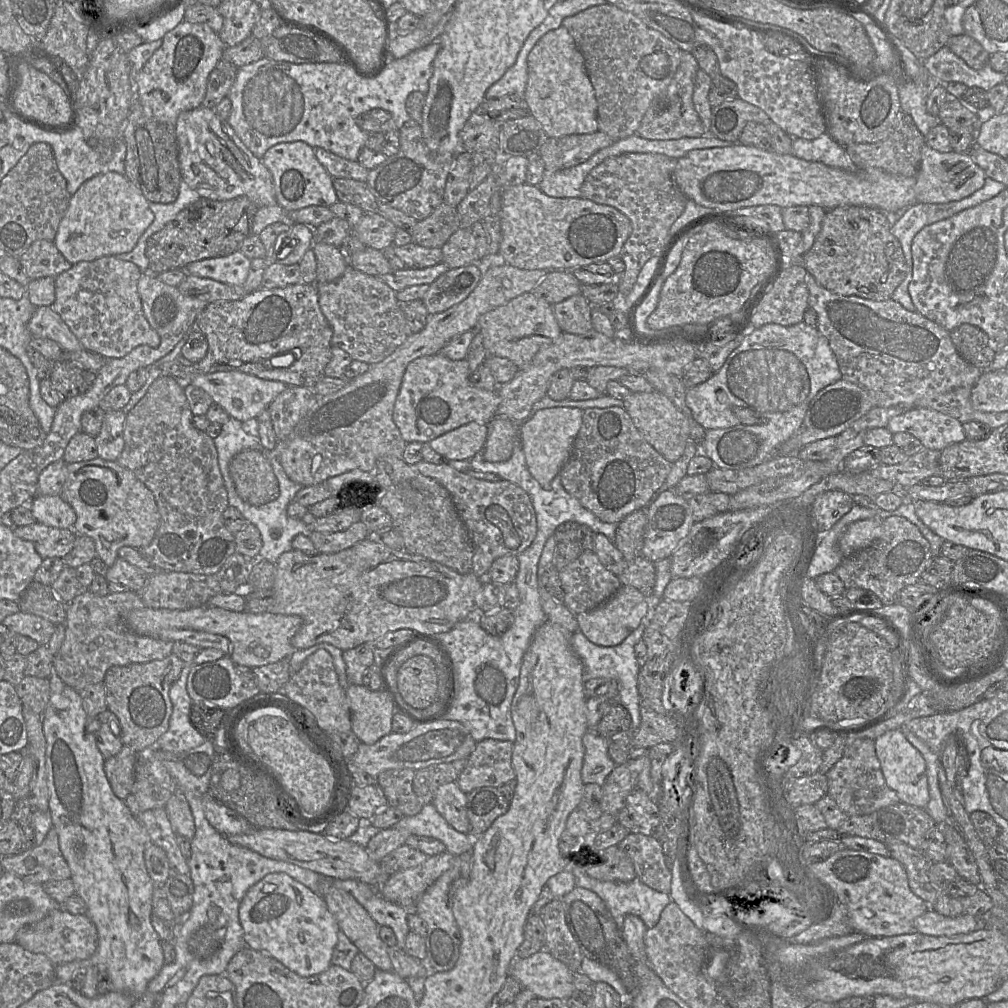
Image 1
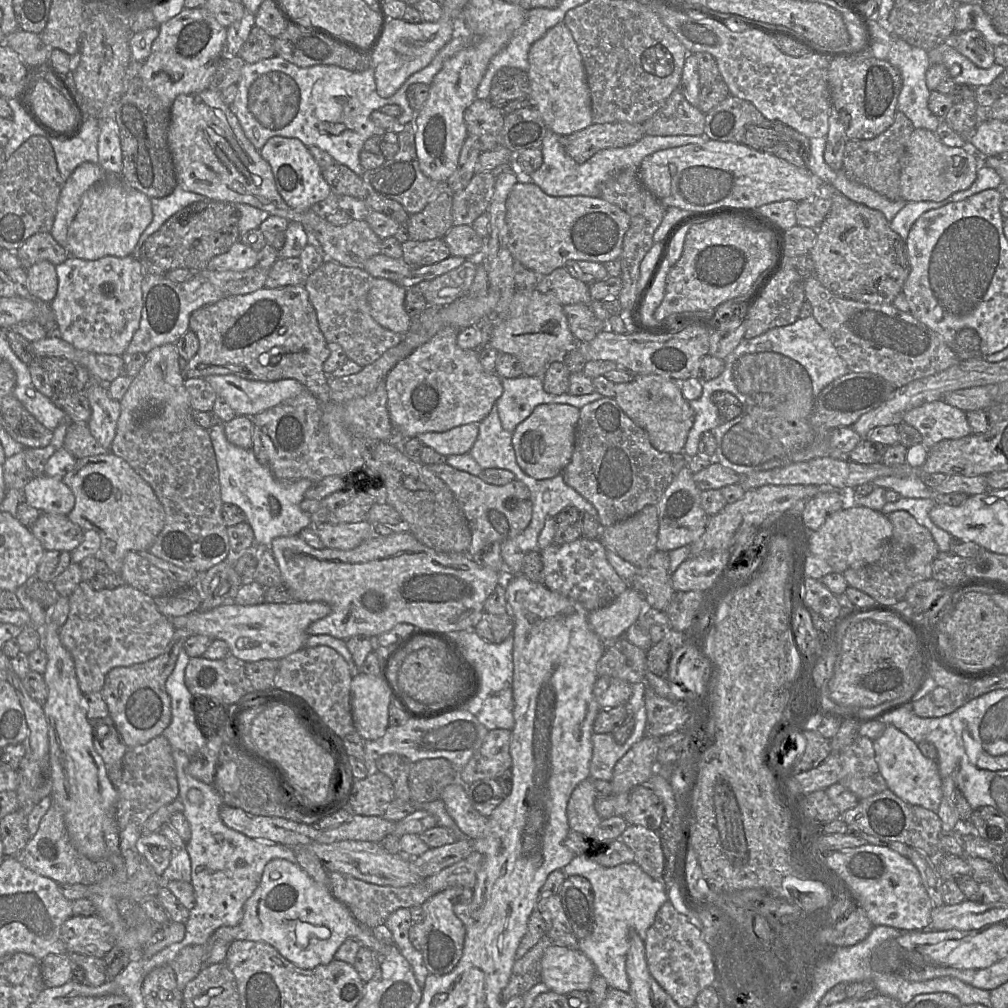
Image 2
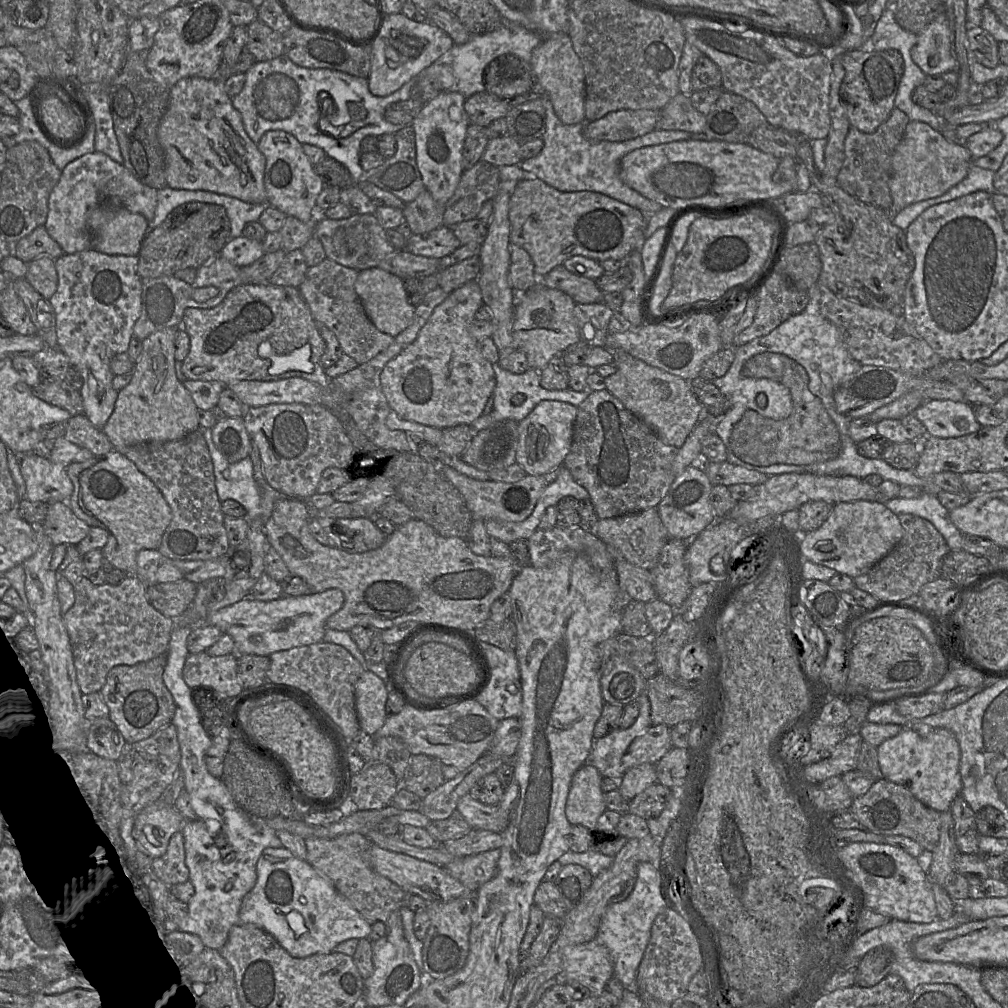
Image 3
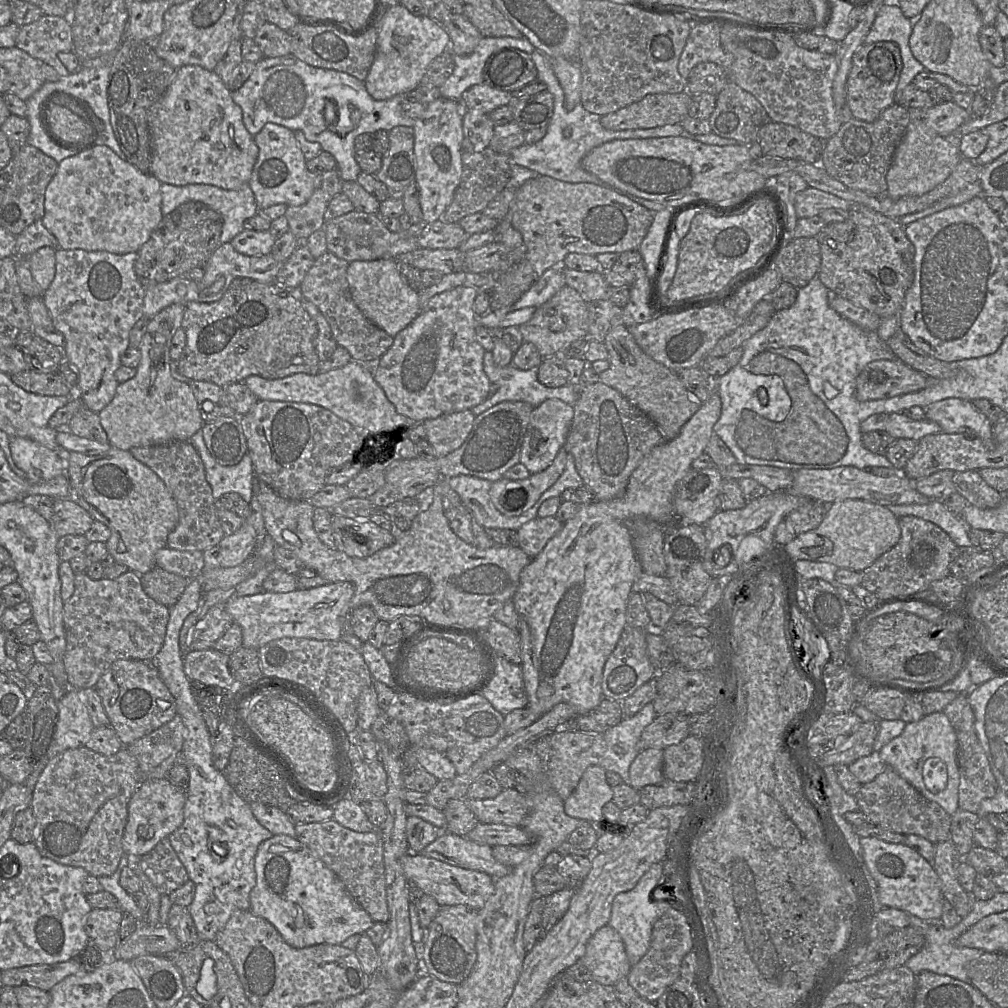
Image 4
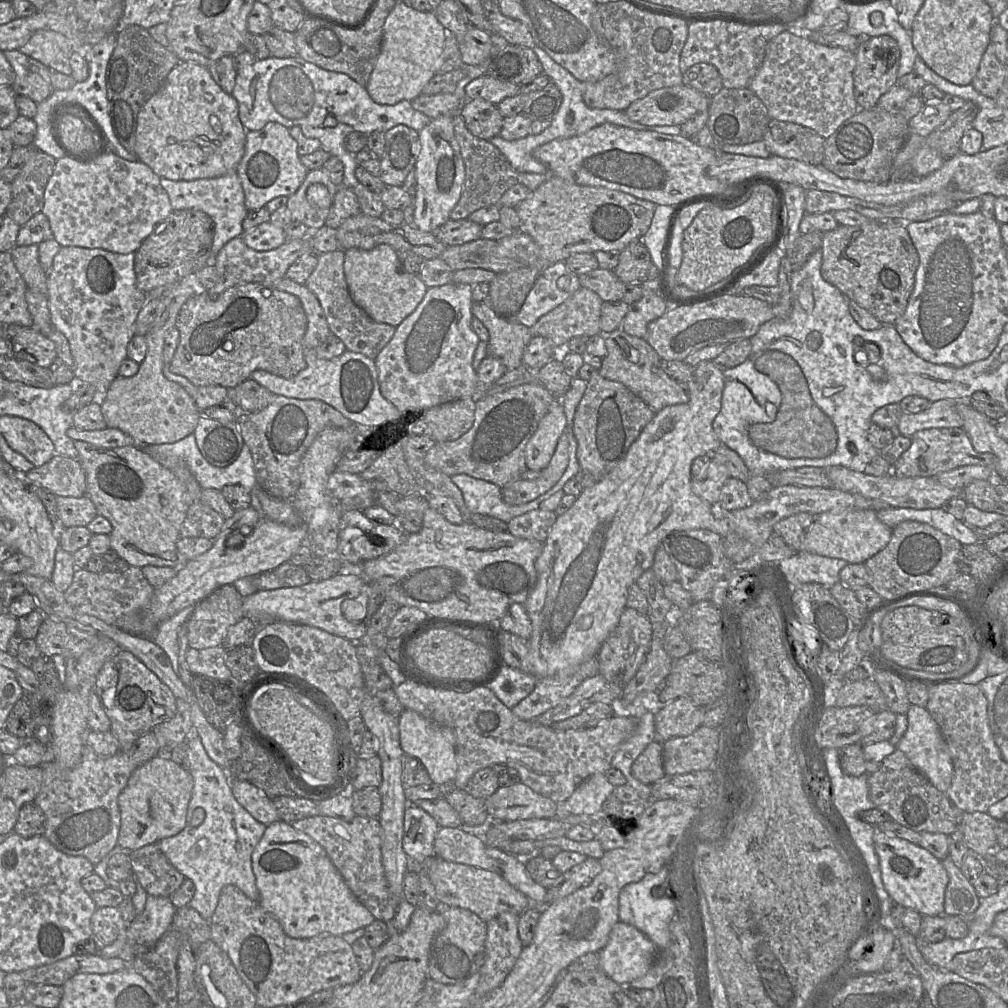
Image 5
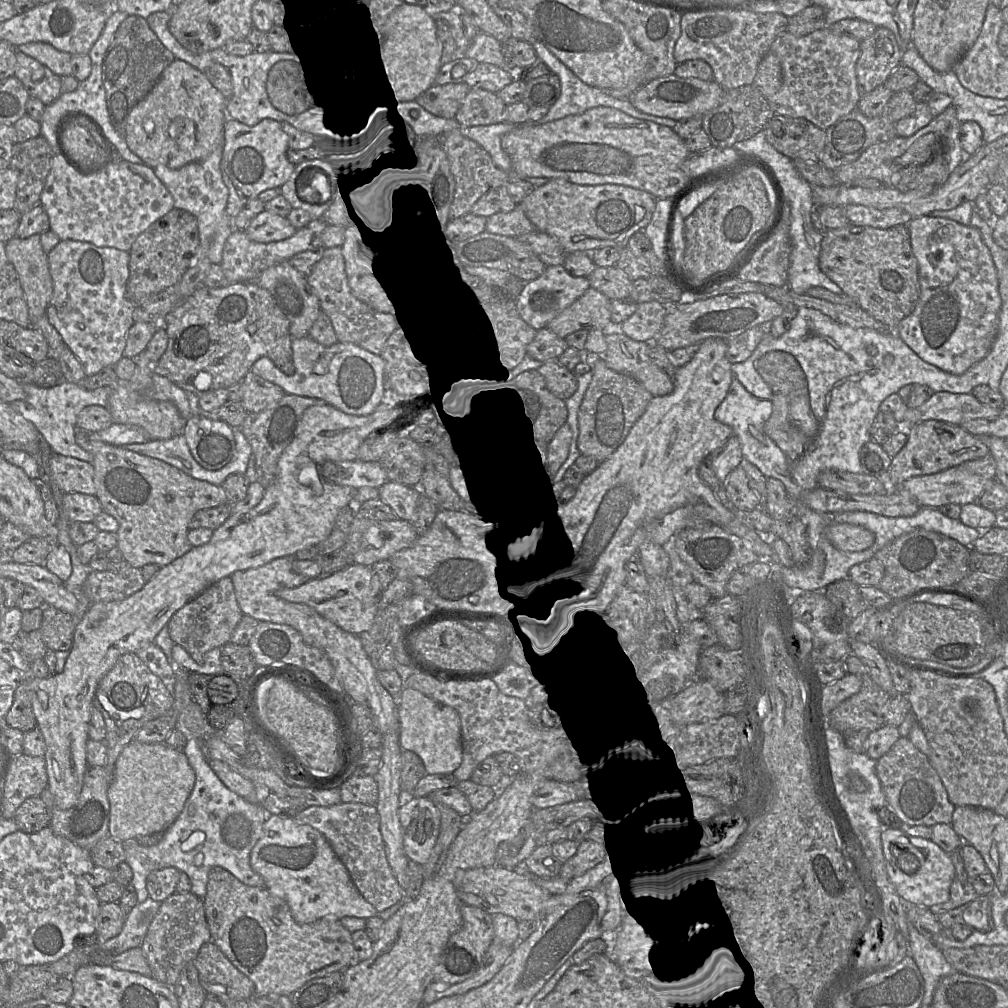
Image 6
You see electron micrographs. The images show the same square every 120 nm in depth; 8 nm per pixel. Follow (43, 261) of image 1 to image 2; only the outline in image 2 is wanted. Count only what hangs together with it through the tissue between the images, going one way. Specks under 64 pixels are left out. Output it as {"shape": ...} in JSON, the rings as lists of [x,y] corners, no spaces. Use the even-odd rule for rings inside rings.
{"shape":[[[39,232],[30,236],[17,250],[21,267],[28,269],[33,264],[47,260],[55,266],[64,262],[69,254],[59,245],[50,232]]]}

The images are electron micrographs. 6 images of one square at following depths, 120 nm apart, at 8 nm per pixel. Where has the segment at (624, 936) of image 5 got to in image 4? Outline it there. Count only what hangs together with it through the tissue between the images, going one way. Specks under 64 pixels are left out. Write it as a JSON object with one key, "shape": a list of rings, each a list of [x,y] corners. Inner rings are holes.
{"shape":[[[609,925],[599,929],[589,939],[585,954],[579,961],[586,966],[592,980],[606,987],[613,987],[621,979],[627,978],[632,968],[621,936]]]}

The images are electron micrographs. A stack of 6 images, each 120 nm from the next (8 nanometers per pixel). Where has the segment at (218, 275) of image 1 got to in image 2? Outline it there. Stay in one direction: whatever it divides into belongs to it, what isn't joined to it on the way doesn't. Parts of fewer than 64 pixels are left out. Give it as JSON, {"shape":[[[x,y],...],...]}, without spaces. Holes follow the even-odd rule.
{"shape":[[[240,240],[230,249],[210,259],[206,269],[214,271],[244,271],[257,265],[258,252]]]}

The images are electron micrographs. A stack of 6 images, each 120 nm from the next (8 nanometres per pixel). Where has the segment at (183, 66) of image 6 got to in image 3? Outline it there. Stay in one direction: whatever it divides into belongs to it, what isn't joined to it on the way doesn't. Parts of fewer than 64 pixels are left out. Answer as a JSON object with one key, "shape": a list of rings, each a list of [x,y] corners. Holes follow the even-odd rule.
{"shape":[[[185,77],[169,91],[169,104],[158,126],[158,140],[165,155],[167,187],[204,190],[237,198],[248,203],[267,203],[264,185],[266,159],[246,133],[240,113],[224,90],[224,81],[201,77]]]}

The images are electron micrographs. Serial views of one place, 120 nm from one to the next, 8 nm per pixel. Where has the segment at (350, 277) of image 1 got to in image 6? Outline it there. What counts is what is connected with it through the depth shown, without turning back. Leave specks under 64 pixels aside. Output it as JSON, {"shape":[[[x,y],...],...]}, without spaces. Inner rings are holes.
{"shape":[[[341,247],[325,249],[307,282],[319,300],[321,311],[330,319],[338,342],[355,344],[375,355],[382,353],[397,319],[375,313],[352,295]]]}

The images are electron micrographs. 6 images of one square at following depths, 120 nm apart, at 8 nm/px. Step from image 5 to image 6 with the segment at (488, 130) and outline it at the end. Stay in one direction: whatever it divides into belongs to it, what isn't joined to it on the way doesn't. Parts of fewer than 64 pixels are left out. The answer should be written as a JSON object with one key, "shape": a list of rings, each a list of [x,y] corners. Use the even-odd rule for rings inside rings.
{"shape":[[[471,88],[459,107],[455,120],[460,127],[506,122],[506,107],[497,93]]]}

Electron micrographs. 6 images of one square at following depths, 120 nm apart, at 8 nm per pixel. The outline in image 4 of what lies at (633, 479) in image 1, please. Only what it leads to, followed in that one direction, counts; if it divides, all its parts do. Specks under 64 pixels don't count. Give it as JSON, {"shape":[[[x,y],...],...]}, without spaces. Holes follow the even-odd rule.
{"shape":[[[601,381],[582,385],[579,399],[573,405],[574,417],[564,445],[565,450],[574,457],[575,467],[584,484],[594,493],[596,501],[610,501],[621,498],[632,472],[642,459],[657,445],[666,440],[656,424],[640,409],[631,404],[622,394]]]}

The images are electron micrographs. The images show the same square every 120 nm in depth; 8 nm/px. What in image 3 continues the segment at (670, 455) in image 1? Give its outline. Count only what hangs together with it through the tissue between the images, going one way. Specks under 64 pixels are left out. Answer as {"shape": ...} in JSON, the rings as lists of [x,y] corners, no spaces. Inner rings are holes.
{"shape":[[[612,350],[617,371],[604,378],[606,389],[624,407],[646,423],[660,440],[680,448],[699,421],[704,406],[695,396],[689,380],[651,366],[624,350]]]}

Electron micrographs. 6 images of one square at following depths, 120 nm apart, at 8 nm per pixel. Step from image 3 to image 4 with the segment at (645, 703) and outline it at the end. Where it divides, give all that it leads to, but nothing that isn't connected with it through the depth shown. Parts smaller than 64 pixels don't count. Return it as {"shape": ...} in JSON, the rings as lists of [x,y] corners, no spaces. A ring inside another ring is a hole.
{"shape":[[[652,703],[646,704],[632,717],[623,717],[604,735],[606,750],[600,762],[605,771],[616,772],[623,783],[630,785],[629,768],[639,754],[638,742],[643,730],[656,718]]]}

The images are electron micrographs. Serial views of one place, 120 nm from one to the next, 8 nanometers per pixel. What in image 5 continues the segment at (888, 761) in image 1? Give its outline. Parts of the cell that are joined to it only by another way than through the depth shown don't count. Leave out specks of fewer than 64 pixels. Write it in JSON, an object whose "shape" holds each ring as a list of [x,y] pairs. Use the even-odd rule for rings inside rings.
{"shape":[[[911,704],[908,712],[908,728],[896,744],[913,766],[924,774],[928,780],[941,792],[947,793],[954,776],[954,767],[948,746],[940,732],[939,726],[928,710],[915,704]]]}

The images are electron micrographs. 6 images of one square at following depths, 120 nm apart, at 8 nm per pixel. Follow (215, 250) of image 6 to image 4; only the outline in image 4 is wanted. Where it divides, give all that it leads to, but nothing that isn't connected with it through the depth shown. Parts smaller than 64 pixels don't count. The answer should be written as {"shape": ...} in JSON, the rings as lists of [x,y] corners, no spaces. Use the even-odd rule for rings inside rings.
{"shape":[[[161,183],[160,191],[162,195],[161,213],[163,216],[169,214],[173,209],[188,201],[197,201],[206,204],[223,219],[223,226],[220,235],[220,243],[229,243],[243,228],[246,219],[254,216],[259,212],[259,208],[249,185],[241,186],[235,190],[226,190],[213,185],[191,184],[185,186],[174,186]]]}

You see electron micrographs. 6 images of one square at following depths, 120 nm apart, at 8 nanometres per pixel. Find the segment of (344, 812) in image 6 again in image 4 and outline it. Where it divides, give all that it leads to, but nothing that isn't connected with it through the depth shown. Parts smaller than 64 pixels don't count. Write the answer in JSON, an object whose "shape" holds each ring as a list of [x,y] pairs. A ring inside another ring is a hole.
{"shape":[[[334,819],[295,824],[295,832],[296,838],[340,878],[348,892],[367,911],[375,923],[389,921],[383,842],[379,833],[356,832],[342,826]]]}

